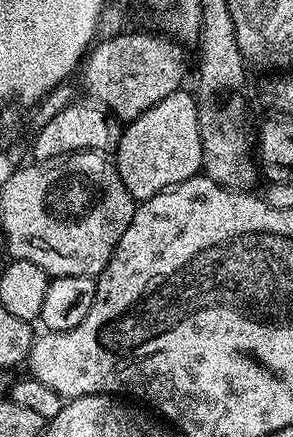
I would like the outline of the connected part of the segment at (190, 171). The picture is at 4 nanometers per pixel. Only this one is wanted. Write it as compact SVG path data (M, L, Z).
M180 91L161 99L149 111L145 111L137 120L124 128L123 138L117 146L117 168L125 187L136 202L148 201L166 189L172 189L177 183L196 176L203 167L203 148L201 147L201 127L199 126L199 106L196 98L186 91Z

